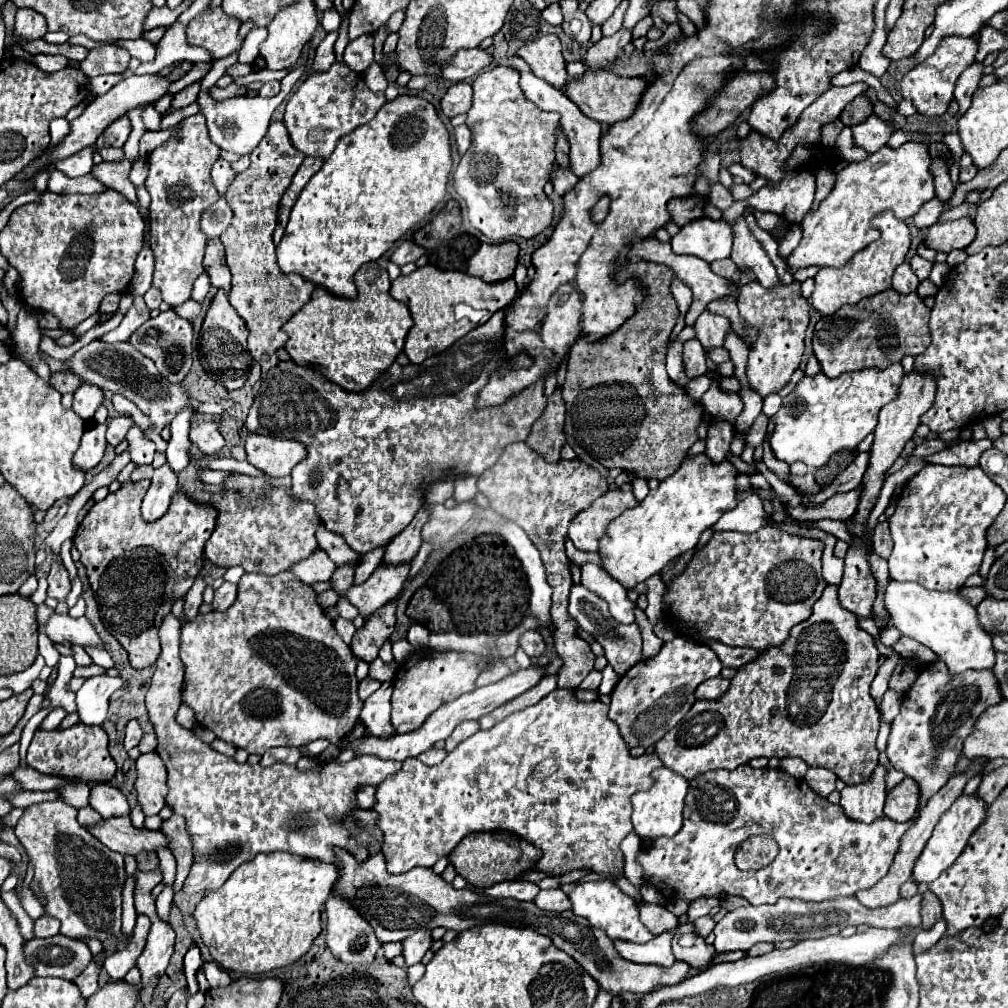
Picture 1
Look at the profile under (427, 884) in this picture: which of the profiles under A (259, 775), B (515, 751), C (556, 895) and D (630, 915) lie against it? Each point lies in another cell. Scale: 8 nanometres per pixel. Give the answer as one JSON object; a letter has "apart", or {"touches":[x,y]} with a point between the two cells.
{"A":{"touches":[352,856]},"B":{"touches":[402,873]},"C":{"touches":[549,910]},"D":{"touches":[592,924]}}

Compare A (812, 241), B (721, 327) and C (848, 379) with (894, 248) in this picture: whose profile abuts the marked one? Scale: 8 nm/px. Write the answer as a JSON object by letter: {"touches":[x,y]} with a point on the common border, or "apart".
{"A":{"touches":[855,254]},"B":"apart","C":"apart"}

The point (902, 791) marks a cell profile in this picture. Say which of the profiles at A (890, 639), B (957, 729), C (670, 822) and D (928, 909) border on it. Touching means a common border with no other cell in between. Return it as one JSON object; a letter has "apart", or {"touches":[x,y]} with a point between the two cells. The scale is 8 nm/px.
{"A":"apart","B":{"touches":[918,786]},"C":"apart","D":"apart"}

